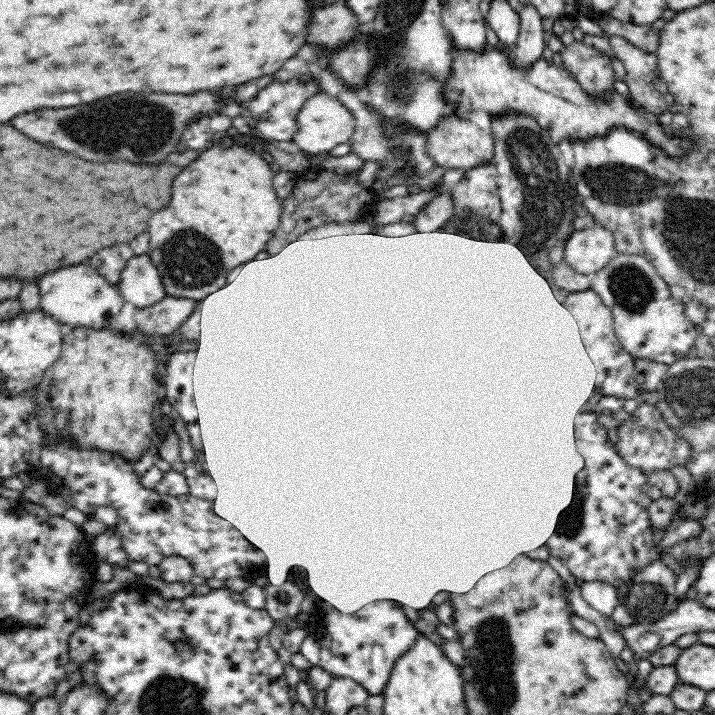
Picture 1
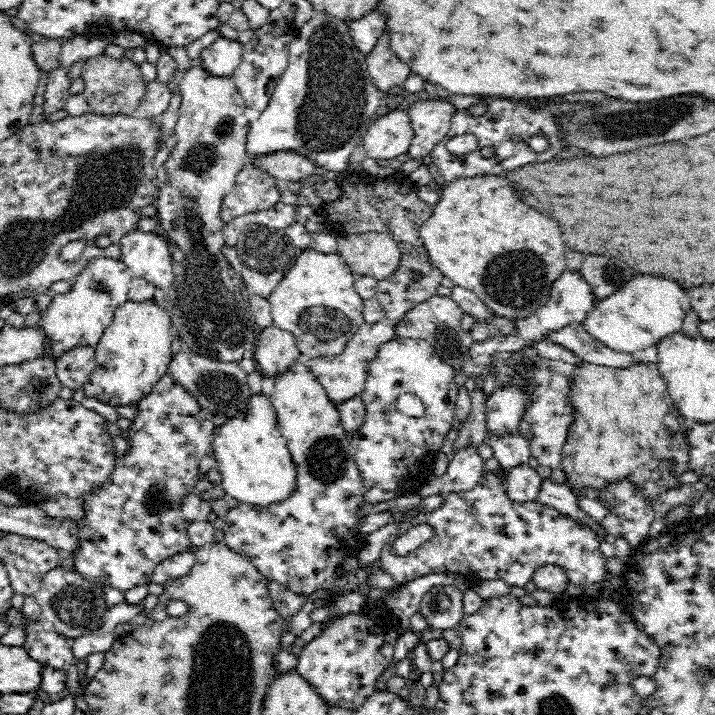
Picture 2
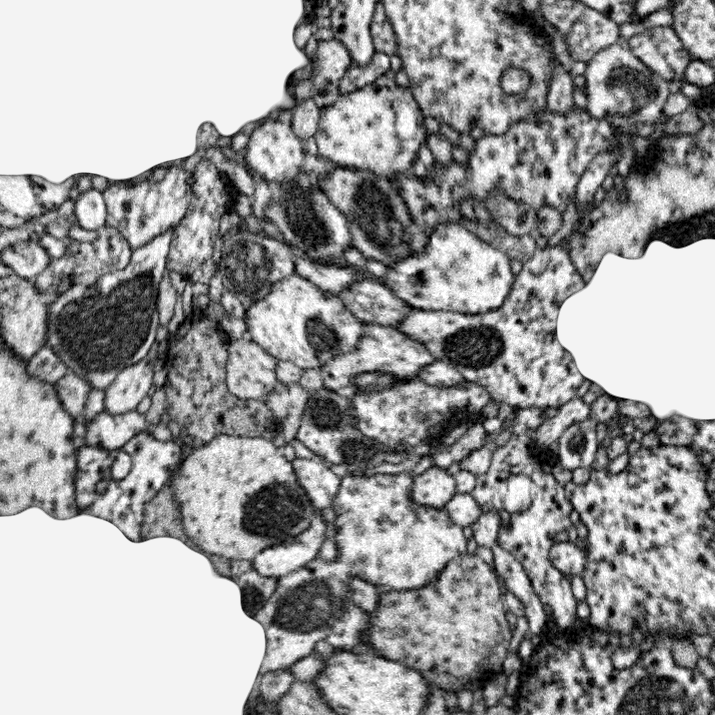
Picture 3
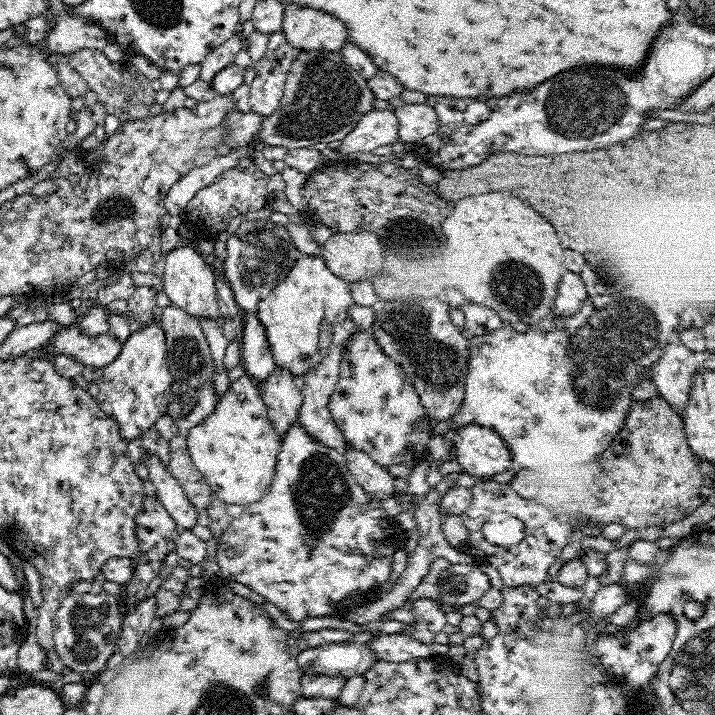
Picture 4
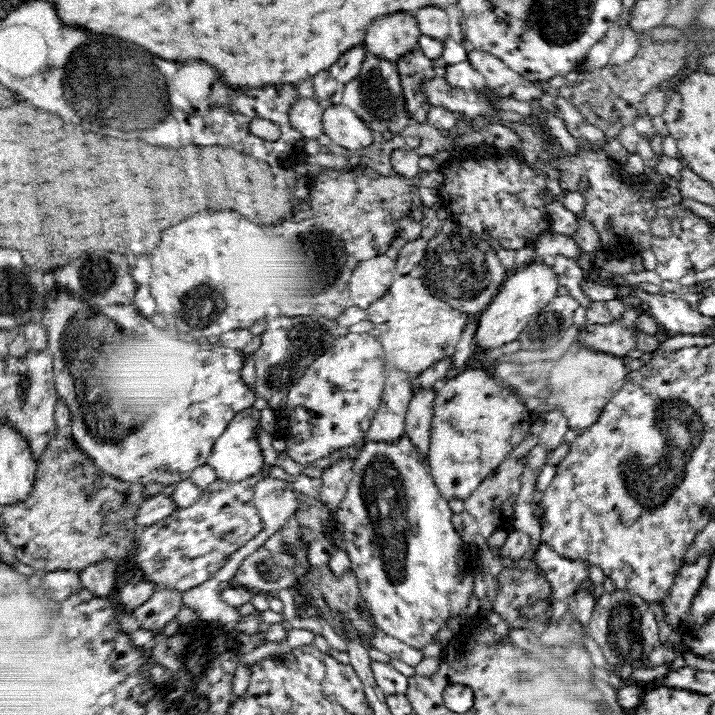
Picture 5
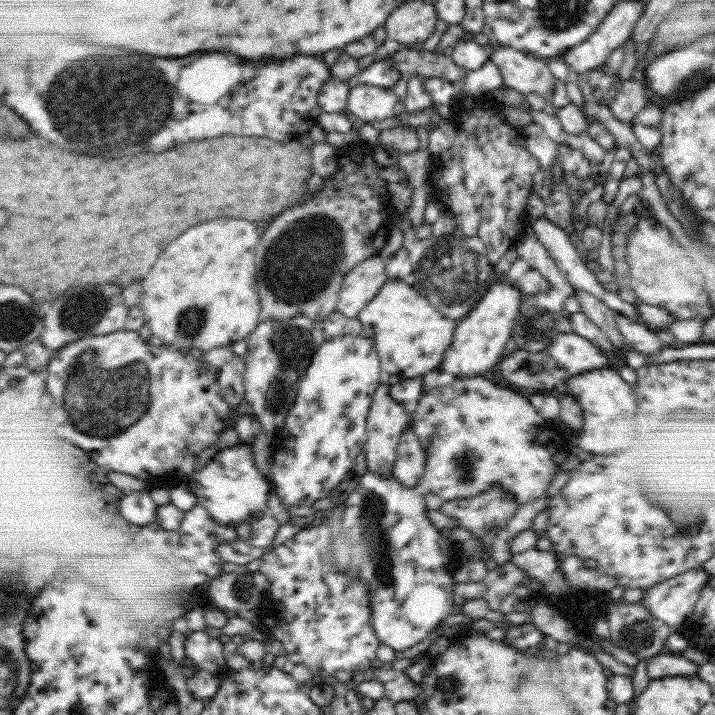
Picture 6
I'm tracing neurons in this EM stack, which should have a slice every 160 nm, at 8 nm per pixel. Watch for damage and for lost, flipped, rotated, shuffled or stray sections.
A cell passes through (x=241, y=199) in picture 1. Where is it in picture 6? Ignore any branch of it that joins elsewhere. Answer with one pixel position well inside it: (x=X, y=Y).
(x=201, y=290)

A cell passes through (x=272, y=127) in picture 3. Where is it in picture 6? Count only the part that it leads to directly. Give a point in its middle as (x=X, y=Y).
(x=478, y=342)

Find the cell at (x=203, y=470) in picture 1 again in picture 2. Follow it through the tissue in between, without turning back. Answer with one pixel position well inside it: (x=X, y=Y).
(x=522, y=485)

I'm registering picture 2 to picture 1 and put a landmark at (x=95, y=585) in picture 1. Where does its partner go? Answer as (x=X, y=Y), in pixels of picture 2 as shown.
(x=622, y=596)

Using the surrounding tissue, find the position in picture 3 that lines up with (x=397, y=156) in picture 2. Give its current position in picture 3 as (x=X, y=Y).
(x=148, y=403)

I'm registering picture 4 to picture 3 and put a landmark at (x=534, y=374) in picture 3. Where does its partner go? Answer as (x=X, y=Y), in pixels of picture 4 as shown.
(x=356, y=539)

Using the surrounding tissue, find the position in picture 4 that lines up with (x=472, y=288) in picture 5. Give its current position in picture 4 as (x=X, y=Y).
(x=247, y=284)

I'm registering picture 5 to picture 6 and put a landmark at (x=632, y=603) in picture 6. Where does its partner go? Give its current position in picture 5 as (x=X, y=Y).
(x=626, y=614)

